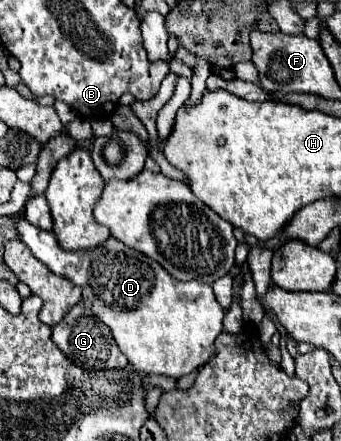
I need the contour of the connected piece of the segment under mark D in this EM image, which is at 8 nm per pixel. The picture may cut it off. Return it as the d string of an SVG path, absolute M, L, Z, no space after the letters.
M25 219L17 221L17 229L21 233L21 241L31 249L31 253L35 253L39 261L43 261L55 275L65 277L83 289L85 307L111 329L113 339L135 371L179 379L189 375L193 369L203 367L215 355L215 337L223 331L225 311L217 303L215 293L207 283L175 281L157 261L127 247L115 237L109 237L105 243L91 249L65 251L59 247L55 233L37 229Z

